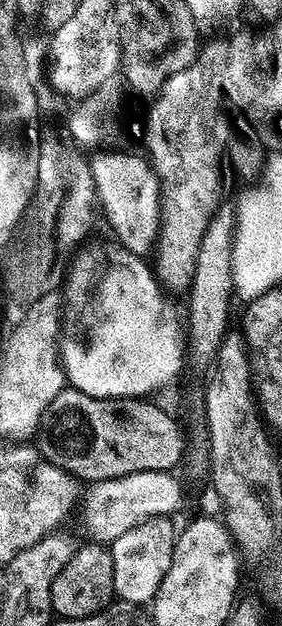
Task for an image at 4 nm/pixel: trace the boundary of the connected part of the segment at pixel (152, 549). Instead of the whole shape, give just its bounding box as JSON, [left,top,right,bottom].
[109,517,176,606]

